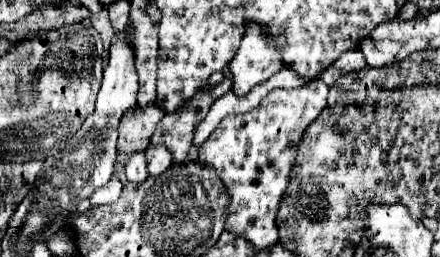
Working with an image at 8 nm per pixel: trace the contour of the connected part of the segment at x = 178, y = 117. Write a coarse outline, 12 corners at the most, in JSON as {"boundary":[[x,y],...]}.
{"boundary":[[231,78],[199,90],[159,122],[151,144],[185,164],[197,122],[229,90]]}

